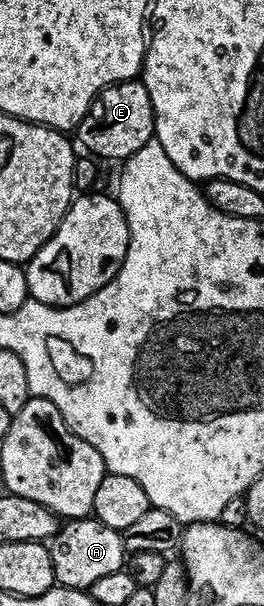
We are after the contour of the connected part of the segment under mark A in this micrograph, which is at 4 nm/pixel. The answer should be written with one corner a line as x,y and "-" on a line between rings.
72,519
61,524
55,537
51,538
50,548
56,581
66,589
91,590
96,580
126,565
123,536
95,519

